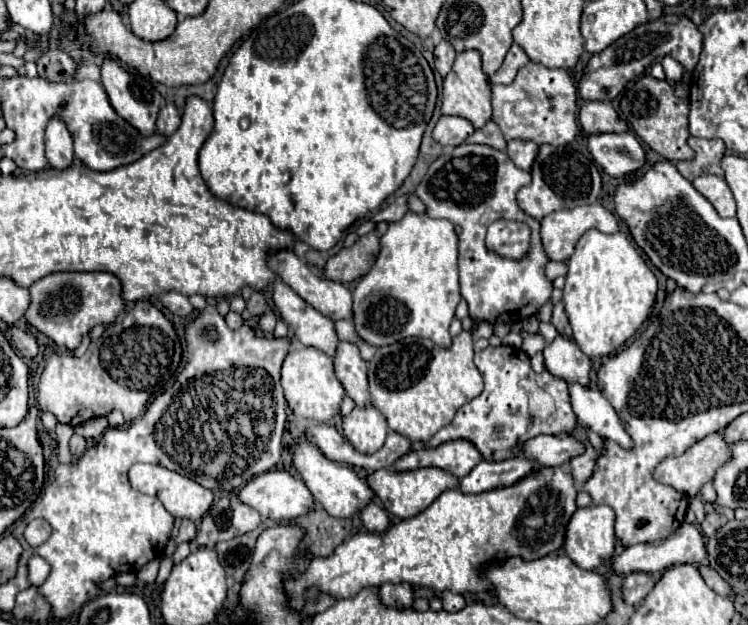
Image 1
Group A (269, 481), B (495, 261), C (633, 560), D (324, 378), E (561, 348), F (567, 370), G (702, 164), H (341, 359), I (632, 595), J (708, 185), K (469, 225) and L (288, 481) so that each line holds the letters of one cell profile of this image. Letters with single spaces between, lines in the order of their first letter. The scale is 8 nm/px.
A L
B K
C
D
E F
G
H
I
J

